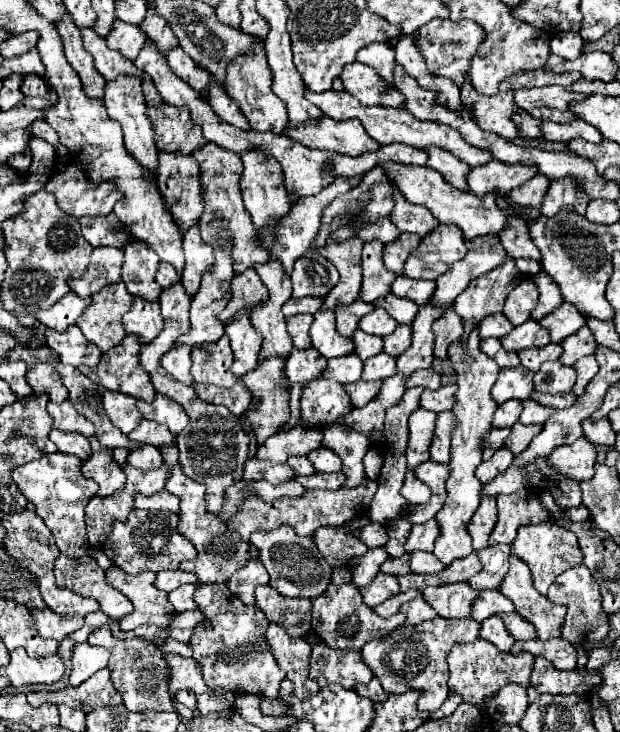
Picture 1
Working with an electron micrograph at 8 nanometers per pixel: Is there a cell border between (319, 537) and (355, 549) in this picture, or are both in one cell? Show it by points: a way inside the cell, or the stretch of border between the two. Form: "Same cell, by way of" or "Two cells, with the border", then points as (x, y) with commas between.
Same cell, by way of (357, 545)

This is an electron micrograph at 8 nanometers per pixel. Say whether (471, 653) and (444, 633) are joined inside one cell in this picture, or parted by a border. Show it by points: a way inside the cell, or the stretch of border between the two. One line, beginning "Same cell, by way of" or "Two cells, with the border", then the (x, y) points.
Two cells, with the border (450, 692), (448, 688), (447, 657), (450, 655), (451, 649), (455, 645), (472, 643), (473, 641), (476, 641), (479, 638)

